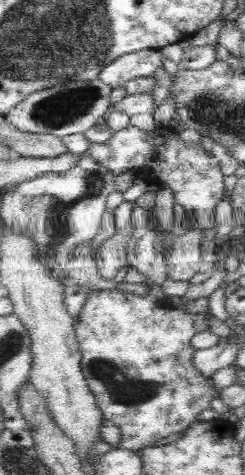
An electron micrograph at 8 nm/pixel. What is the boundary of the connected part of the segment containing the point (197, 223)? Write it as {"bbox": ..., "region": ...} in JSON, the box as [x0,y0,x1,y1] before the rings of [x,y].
{"bbox":[89,126,224,230],"region":[[[127,126],[115,132],[106,142],[91,143],[89,154],[96,161],[110,168],[116,176],[125,171],[137,171],[136,176],[151,182],[160,182],[170,187],[174,193],[175,202],[184,207],[193,230],[211,229],[216,227],[214,210],[218,202],[224,198],[224,173],[220,162],[200,143],[186,145],[174,130],[166,132],[165,136],[155,128],[150,132],[140,131],[133,126]]]}

